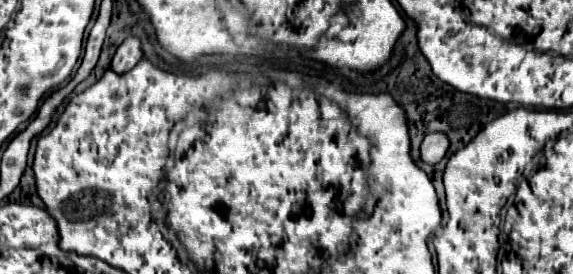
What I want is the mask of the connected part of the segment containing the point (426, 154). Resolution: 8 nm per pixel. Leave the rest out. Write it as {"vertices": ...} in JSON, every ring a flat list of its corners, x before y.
{"vertices":[[442,132,426,134,420,144,420,160,426,164,436,164,444,158,446,150,448,150,446,134,442,134]]}

